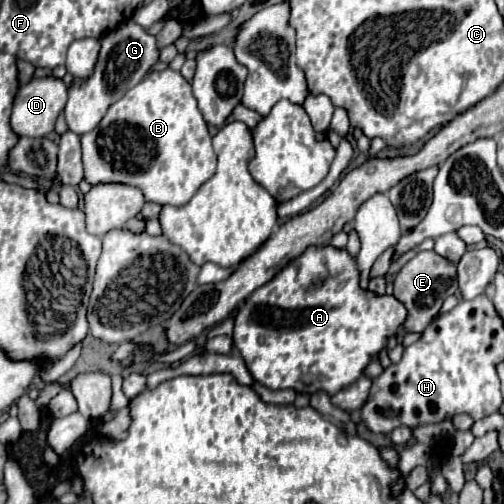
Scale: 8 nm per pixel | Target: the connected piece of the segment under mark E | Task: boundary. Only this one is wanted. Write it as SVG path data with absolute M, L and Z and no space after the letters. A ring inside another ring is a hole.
M434 250L428 252L418 252L408 264L404 264L400 268L400 272L394 276L394 298L398 302L404 304L406 308L406 320L402 322L400 330L404 334L412 334L412 332L422 332L432 318L440 312L440 306L444 302L446 296L456 294L458 284L454 282L456 278L456 264L450 266L450 262L446 262L446 258L438 256Z

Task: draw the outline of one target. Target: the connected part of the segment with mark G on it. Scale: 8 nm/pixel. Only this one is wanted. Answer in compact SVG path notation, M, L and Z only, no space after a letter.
M128 20L116 30L112 30L108 36L102 38L102 50L94 74L84 80L76 78L68 92L68 104L64 108L68 128L74 130L76 134L86 134L94 130L102 116L106 114L108 106L122 98L130 88L134 88L156 62L158 62L156 40L142 26Z

